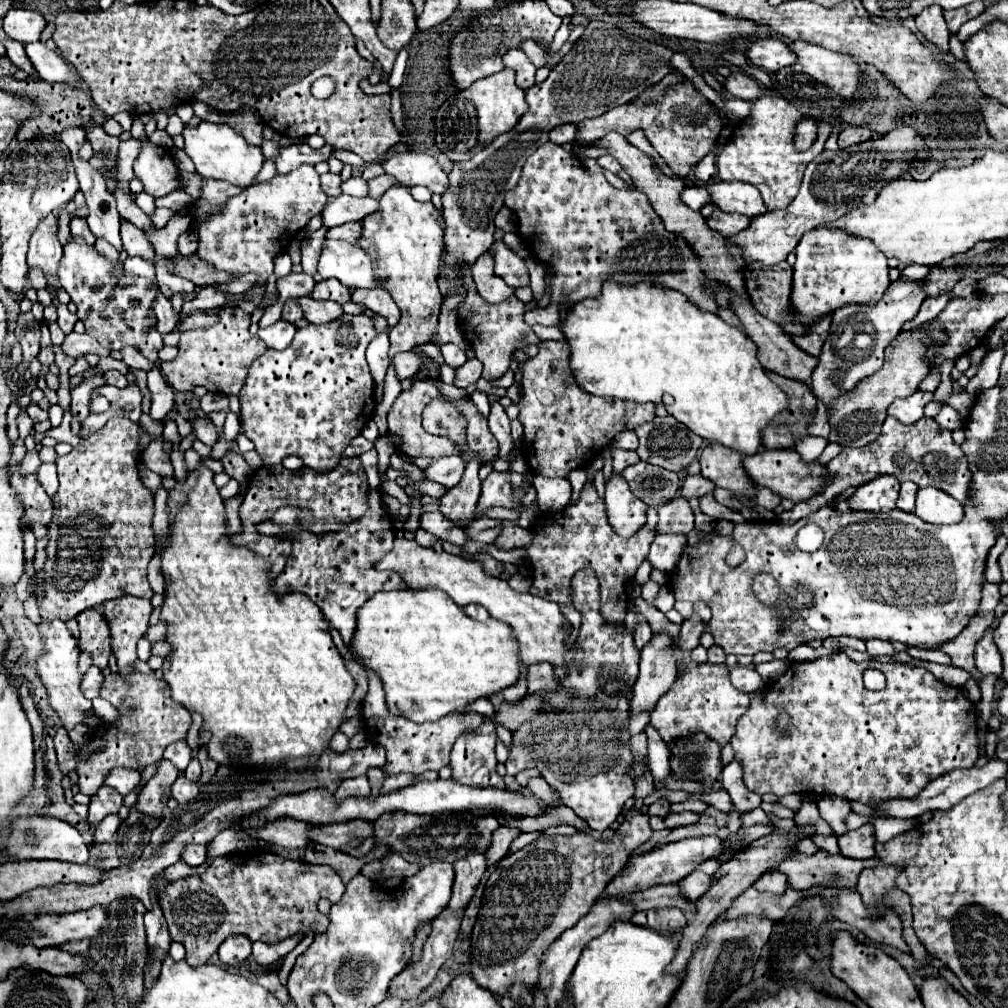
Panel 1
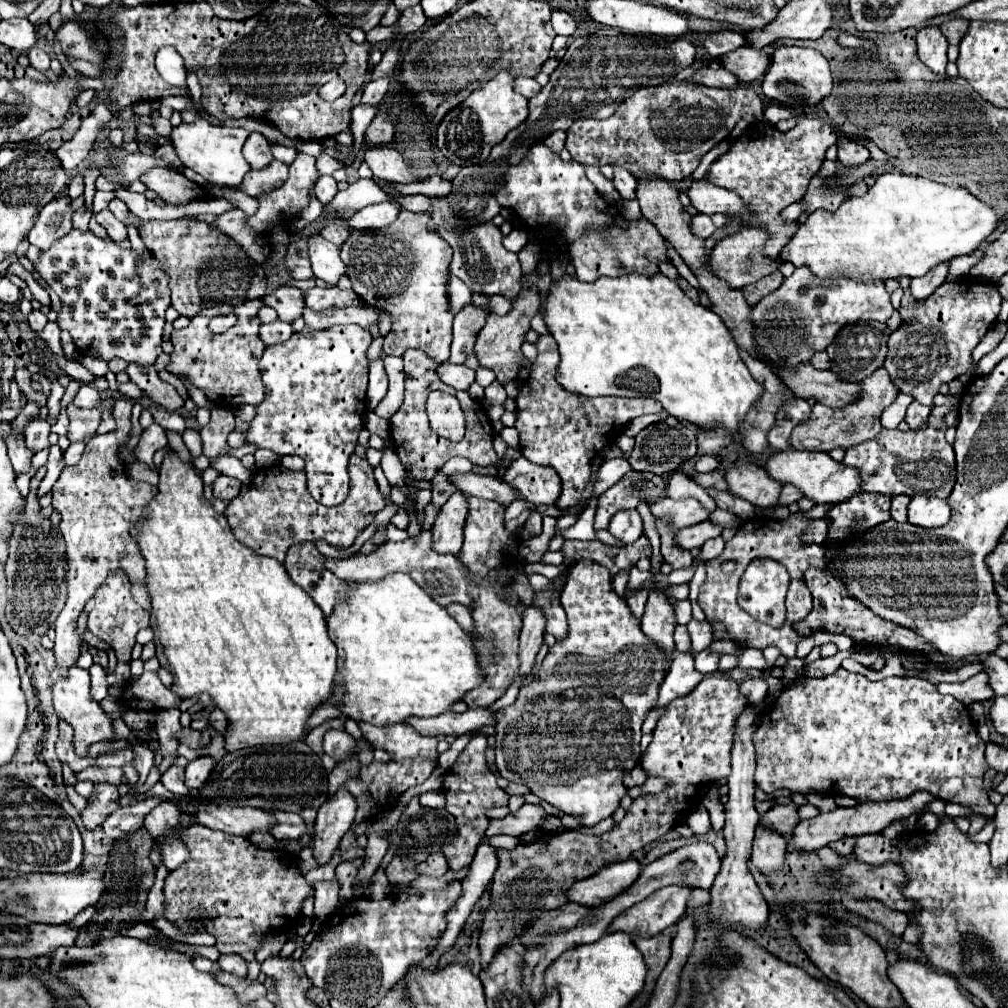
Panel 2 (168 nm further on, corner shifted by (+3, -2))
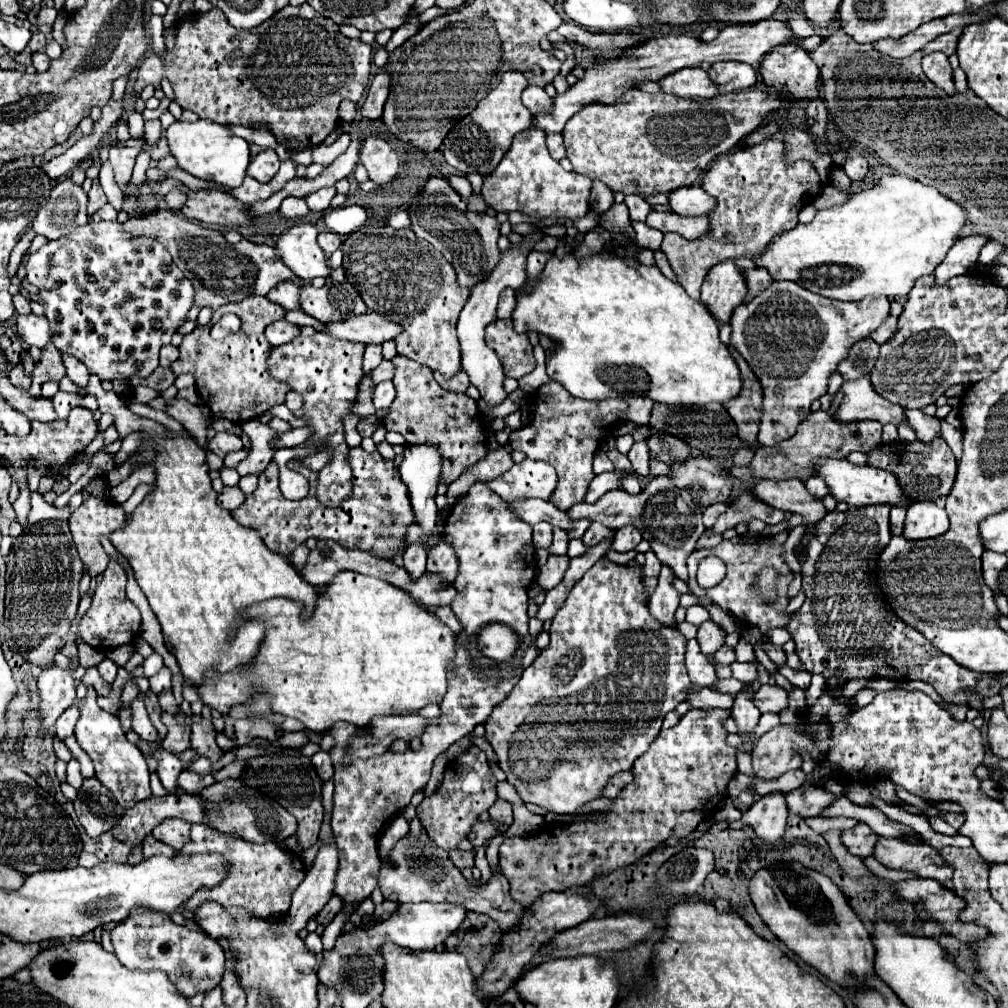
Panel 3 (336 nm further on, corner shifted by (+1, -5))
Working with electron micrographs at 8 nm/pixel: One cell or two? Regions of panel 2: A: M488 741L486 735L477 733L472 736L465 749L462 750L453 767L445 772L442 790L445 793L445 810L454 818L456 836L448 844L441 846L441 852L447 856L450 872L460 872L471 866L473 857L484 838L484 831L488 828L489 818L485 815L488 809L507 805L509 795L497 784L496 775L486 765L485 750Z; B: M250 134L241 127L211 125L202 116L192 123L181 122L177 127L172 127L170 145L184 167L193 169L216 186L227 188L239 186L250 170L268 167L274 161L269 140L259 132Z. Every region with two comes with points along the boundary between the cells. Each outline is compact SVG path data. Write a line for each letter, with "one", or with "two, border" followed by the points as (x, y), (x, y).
A: one
B: two, border (248, 134), (242, 145), (241, 154), (251, 169)

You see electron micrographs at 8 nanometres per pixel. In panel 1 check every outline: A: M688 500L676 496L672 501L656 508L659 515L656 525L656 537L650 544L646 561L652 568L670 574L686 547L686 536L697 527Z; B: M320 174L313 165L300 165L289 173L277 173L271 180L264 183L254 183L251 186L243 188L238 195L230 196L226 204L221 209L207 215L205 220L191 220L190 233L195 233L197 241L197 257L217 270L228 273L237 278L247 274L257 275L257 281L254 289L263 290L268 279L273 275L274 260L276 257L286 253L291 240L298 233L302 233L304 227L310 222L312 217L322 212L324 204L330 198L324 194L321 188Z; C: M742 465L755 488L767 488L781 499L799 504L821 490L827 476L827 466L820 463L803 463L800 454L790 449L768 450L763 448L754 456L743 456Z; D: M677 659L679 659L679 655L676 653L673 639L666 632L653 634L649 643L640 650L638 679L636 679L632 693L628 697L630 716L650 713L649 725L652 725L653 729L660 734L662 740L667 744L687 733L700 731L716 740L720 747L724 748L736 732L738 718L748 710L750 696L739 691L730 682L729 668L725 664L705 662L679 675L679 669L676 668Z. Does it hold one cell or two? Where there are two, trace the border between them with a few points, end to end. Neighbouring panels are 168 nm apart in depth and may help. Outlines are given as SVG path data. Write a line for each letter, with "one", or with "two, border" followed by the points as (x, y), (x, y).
A: two, border (657, 534), (683, 534), (685, 536)
B: one
C: one
D: two, border (679, 675), (659, 698), (650, 714)

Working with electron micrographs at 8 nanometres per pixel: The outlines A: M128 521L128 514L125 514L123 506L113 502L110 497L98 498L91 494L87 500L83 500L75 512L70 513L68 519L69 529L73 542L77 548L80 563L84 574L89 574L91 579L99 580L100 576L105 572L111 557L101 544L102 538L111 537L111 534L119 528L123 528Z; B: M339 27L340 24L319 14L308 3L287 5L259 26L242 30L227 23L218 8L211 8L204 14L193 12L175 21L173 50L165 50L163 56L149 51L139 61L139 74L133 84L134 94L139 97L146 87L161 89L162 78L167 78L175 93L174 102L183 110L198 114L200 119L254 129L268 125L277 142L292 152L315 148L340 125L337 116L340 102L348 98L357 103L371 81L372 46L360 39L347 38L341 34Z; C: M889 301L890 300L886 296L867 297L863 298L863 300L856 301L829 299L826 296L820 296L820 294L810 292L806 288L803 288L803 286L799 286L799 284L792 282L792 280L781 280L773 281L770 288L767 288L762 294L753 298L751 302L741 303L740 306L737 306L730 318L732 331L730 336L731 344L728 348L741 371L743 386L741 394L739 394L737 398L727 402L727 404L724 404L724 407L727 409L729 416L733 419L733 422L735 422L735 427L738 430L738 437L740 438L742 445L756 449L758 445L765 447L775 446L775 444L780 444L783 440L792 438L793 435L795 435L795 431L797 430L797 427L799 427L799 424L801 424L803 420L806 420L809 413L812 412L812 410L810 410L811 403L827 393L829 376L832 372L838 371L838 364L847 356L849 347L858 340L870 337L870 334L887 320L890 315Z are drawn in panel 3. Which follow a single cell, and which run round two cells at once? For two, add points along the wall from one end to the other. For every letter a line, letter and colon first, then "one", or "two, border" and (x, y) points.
A: one
B: one
C: two, border (730, 345), (748, 363), (762, 388), (762, 415), (757, 433), (759, 444)

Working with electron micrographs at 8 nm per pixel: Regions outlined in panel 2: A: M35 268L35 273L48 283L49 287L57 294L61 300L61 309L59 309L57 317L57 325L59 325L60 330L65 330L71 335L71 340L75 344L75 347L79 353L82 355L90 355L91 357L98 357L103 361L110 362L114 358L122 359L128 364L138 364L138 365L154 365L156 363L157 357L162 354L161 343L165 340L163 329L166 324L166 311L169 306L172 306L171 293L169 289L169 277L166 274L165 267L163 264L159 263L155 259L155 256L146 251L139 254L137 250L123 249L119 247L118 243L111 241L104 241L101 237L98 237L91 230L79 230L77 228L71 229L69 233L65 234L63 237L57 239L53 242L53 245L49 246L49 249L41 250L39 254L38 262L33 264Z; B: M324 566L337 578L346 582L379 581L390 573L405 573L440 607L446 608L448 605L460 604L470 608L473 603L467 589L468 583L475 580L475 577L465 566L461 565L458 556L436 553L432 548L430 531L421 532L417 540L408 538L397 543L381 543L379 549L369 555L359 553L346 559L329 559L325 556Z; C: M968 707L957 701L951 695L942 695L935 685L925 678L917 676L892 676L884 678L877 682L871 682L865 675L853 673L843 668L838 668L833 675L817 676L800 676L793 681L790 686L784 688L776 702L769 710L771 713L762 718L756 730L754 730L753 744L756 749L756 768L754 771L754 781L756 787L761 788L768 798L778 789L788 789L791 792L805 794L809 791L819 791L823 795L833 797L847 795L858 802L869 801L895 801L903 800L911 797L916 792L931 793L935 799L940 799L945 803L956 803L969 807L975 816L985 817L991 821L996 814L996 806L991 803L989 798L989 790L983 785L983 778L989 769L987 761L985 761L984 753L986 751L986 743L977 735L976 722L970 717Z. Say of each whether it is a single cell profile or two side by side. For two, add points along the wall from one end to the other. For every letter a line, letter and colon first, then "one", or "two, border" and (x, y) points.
A: one
B: one
C: one

